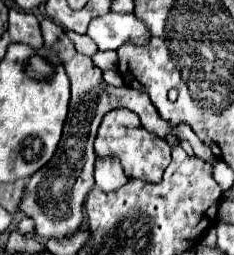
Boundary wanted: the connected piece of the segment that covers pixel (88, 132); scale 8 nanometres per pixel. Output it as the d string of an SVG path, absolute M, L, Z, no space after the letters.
M50 19L42 21L42 33L44 33L44 47L56 51L56 55L60 55L60 61L64 63L64 69L70 77L70 109L68 109L68 119L64 123L64 135L60 141L60 147L56 151L56 155L48 161L46 167L42 167L40 171L36 171L36 175L32 175L30 179L26 179L26 191L20 203L20 211L28 213L28 217L34 219L36 223L36 235L42 239L66 239L74 233L78 233L82 221L84 221L84 199L88 195L88 191L94 185L94 137L96 137L96 129L102 121L102 117L114 109L114 107L126 107L130 111L134 111L144 129L148 129L150 133L158 135L158 137L166 137L172 133L178 133L182 139L186 139L192 149L194 155L204 159L206 163L212 163L212 159L216 159L208 147L204 147L204 143L200 143L198 135L192 131L192 127L188 127L186 123L180 125L172 125L168 121L162 121L160 115L156 115L156 109L152 107L152 101L148 95L144 95L142 91L134 91L130 87L112 87L102 79L102 71L92 63L90 57L82 55L76 51L74 43L68 39L66 31L52 23Z

